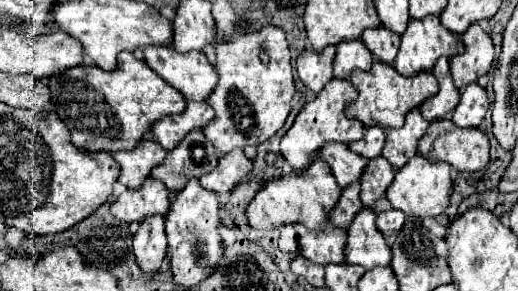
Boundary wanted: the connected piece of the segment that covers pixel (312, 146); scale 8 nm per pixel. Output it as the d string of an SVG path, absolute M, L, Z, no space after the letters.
M333 78L319 92L319 96L313 102L307 102L303 106L303 110L295 118L293 126L289 128L289 132L281 140L281 154L291 164L291 168L293 168L295 174L305 172L307 166L319 156L321 148L327 142L351 144L351 142L357 142L357 140L363 138L363 134L365 134L363 126L359 126L359 122L355 122L355 120L351 120L351 118L345 116L345 108L353 100L355 100L355 88L353 88L351 80L337 80L337 78Z

